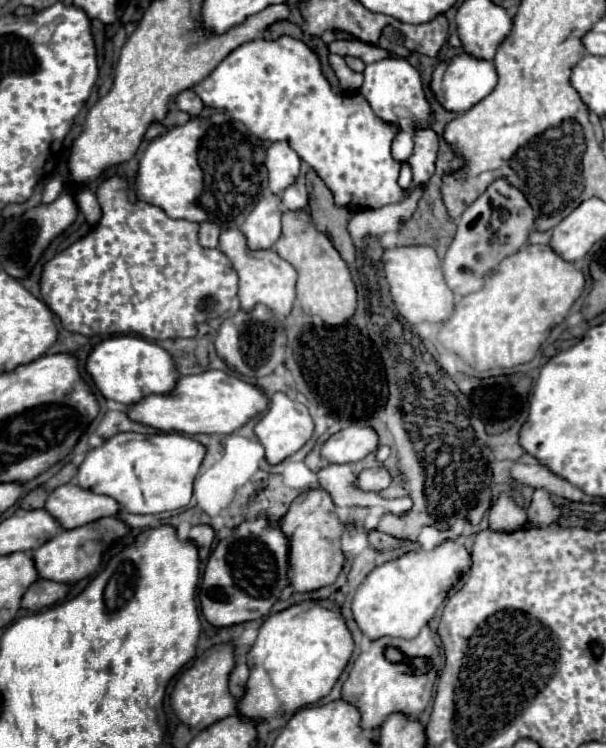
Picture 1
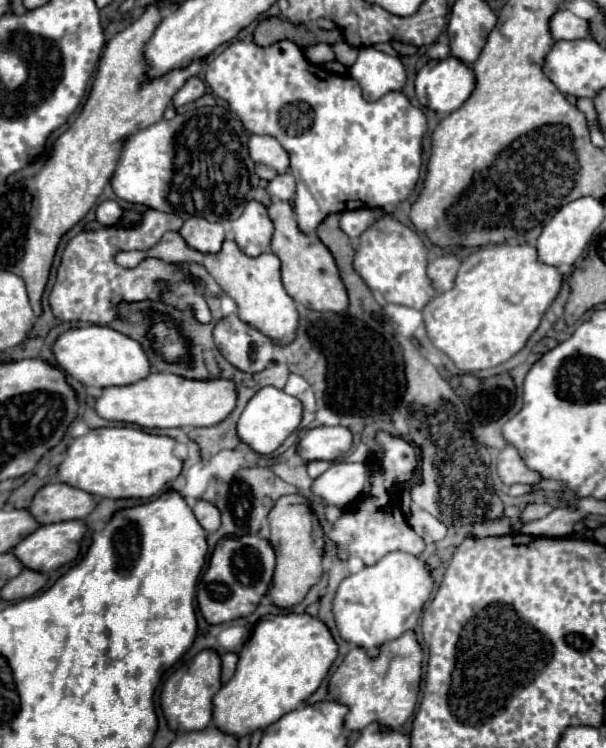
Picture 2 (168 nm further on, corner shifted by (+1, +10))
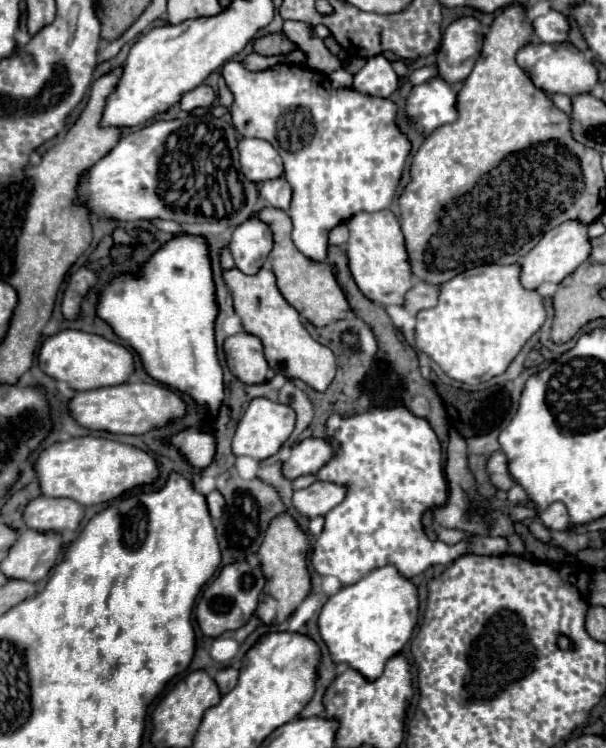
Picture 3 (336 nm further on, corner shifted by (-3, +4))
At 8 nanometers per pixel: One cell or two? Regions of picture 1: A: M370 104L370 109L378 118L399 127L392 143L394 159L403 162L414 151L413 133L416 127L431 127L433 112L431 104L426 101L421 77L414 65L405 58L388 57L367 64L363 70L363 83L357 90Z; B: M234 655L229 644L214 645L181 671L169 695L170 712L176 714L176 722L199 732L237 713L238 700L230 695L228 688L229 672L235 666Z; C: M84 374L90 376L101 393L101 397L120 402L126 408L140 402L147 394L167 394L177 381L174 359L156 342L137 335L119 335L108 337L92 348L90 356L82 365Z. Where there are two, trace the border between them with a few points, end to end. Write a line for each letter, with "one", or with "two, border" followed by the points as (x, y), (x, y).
A: one
B: one
C: one

